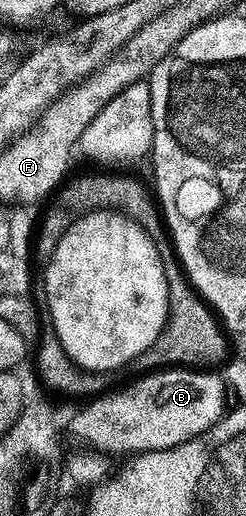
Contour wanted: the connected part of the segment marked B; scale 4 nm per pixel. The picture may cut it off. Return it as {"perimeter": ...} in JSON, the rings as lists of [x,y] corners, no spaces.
{"perimeter":[[[170,367],[148,372],[135,380],[137,381],[132,385],[127,385],[116,393],[104,392],[96,396],[96,401],[89,402],[72,419],[72,431],[81,440],[88,441],[86,444],[92,450],[106,455],[134,455],[168,449],[209,431],[221,420],[228,408],[228,386],[215,371]]]}

